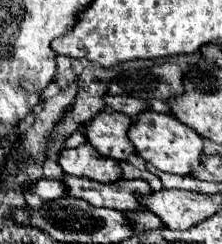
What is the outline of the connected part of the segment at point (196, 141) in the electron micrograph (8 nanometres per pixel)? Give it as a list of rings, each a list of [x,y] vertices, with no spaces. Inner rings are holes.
[[[142,112],[138,118],[134,118],[134,124],[128,136],[134,142],[138,156],[142,156],[146,162],[154,164],[162,172],[190,176],[202,166],[202,160],[200,160],[204,150],[202,136],[198,136],[190,126],[182,124],[174,116],[158,114],[158,112]]]

